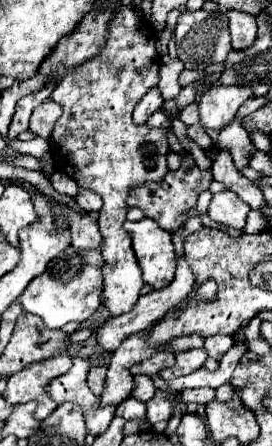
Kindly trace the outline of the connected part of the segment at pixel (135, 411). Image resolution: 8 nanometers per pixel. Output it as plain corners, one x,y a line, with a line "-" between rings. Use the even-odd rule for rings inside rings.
129,397
117,405
117,415
123,419
141,419
141,429
151,429
145,417
145,403
137,401
135,397

